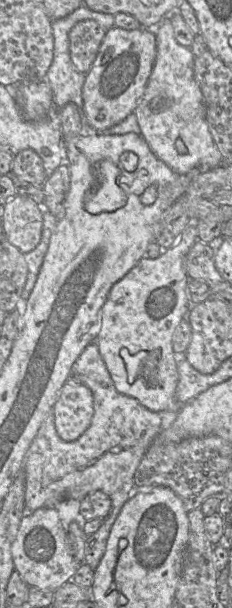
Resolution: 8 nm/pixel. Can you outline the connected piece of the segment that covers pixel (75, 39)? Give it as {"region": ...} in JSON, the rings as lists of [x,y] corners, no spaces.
{"region":[[[95,20],[76,23],[69,32],[70,57],[75,68],[87,74],[98,54],[105,30]]]}

